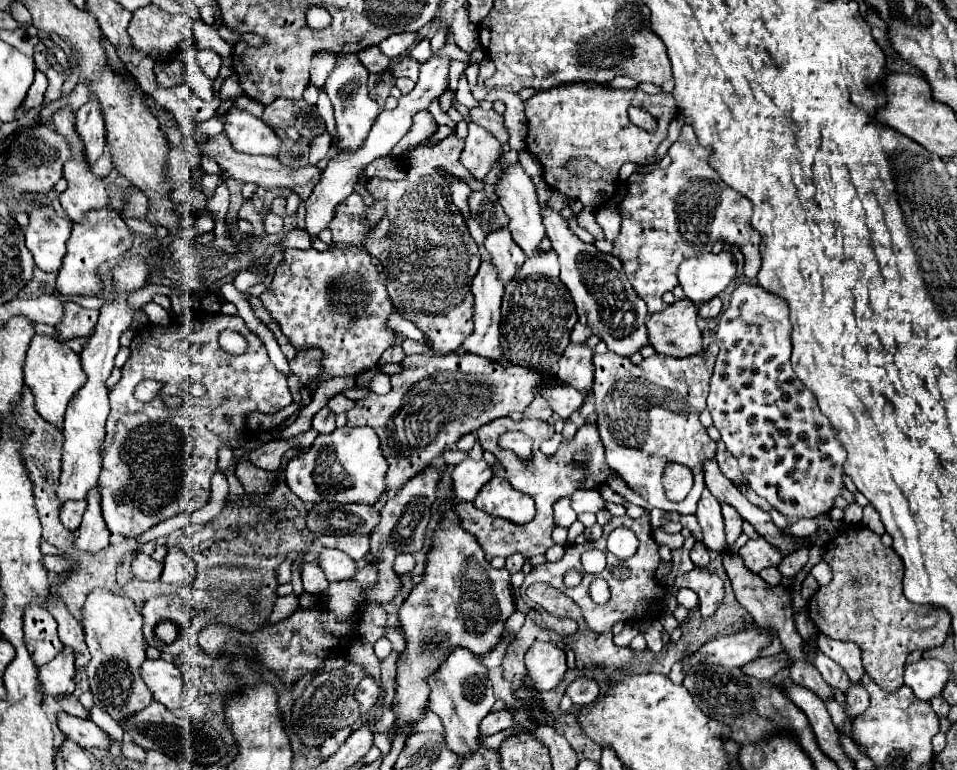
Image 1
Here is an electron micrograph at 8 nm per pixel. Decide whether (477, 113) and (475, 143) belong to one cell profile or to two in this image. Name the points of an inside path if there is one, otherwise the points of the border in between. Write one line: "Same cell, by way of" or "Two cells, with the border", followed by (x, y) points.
Two cells, with the border (472, 122), (486, 129), (502, 144)

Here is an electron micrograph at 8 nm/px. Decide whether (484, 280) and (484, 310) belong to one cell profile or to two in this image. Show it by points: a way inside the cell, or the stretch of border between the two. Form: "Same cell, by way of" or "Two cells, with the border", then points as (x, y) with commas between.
Same cell, by way of (489, 295)

